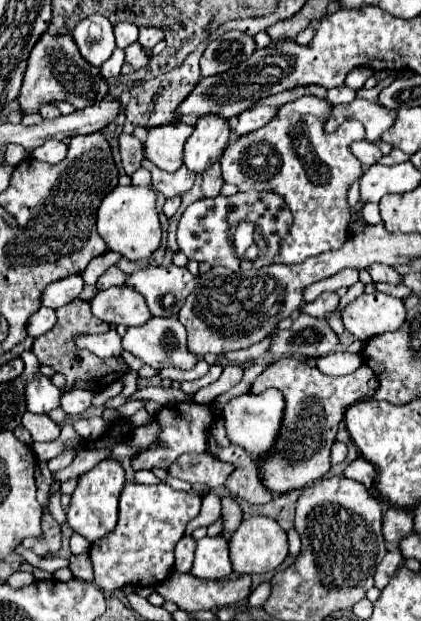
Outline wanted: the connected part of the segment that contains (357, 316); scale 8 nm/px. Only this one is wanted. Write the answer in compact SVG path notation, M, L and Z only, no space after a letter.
M378 291L372 295L360 295L342 311L344 327L360 341L368 341L370 337L380 333L396 331L404 319L404 301Z

